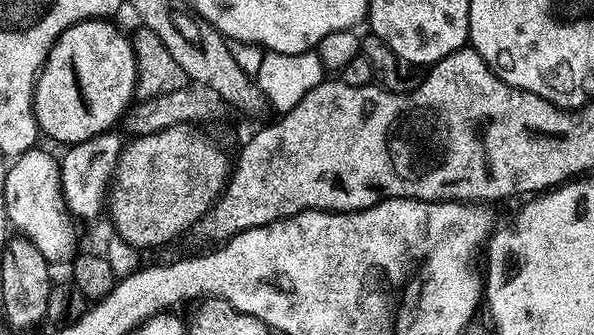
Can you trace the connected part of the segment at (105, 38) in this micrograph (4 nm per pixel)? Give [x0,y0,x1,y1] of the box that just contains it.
[35,18,135,146]

